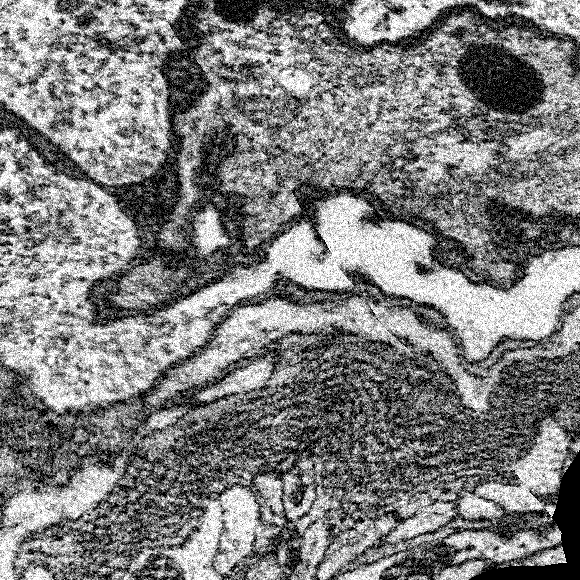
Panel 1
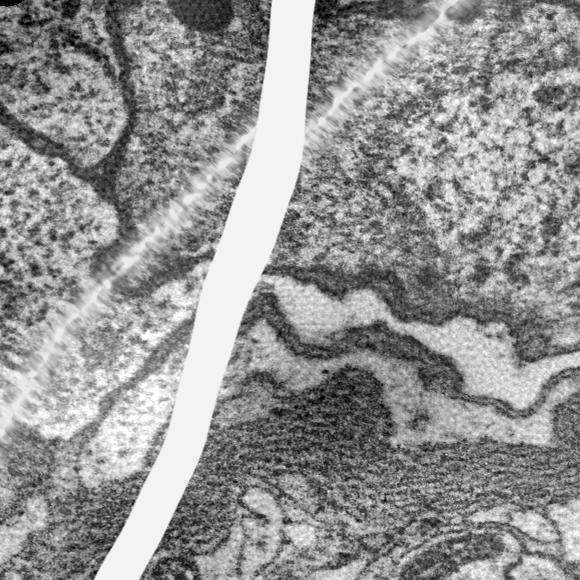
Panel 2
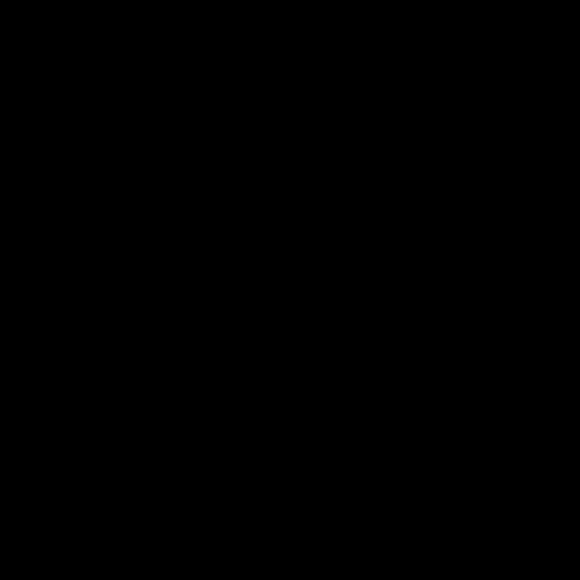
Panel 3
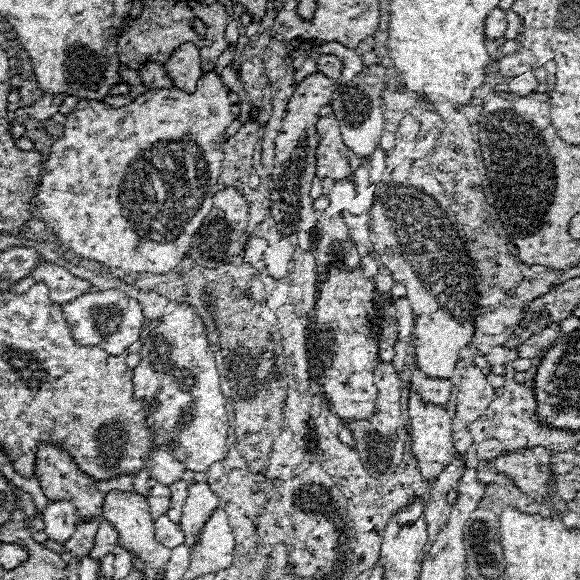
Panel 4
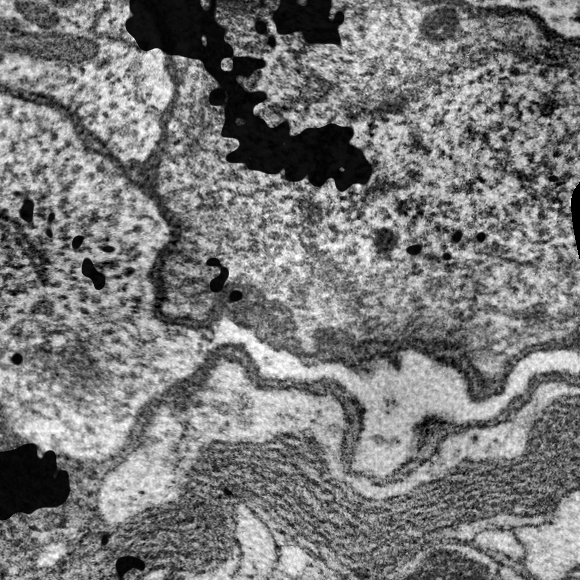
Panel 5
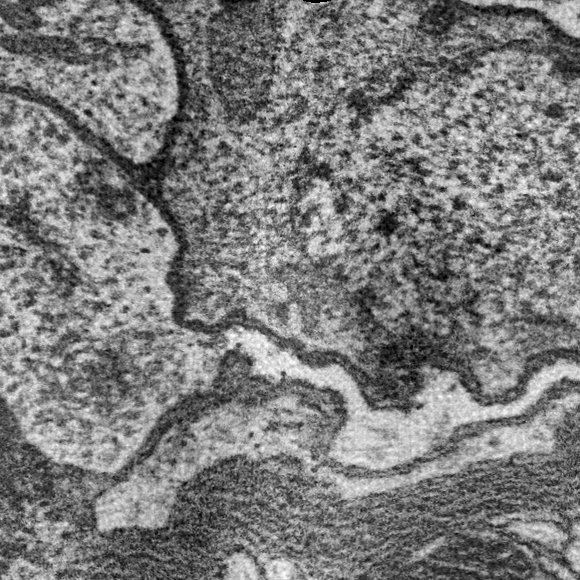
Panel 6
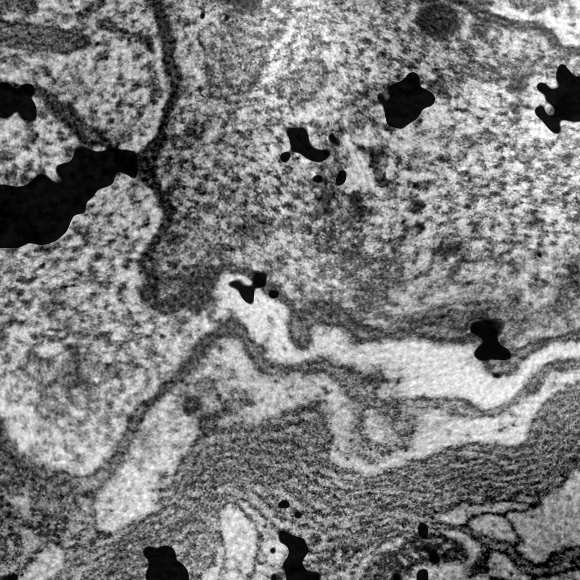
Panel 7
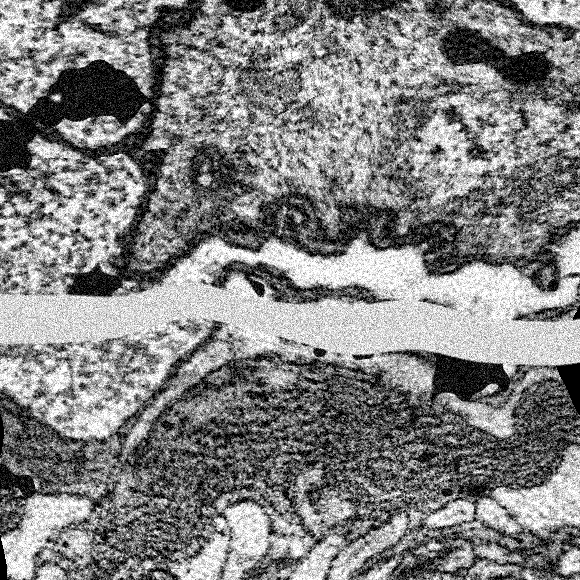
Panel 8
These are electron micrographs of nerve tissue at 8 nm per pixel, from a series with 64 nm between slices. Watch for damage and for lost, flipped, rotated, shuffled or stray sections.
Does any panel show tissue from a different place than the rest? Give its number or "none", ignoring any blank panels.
4

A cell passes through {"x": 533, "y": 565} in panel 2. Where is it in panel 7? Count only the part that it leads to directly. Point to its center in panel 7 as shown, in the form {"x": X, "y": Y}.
{"x": 500, "y": 565}

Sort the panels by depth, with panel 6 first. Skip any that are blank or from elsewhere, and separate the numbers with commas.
6, 5, 7, 2, 8, 1

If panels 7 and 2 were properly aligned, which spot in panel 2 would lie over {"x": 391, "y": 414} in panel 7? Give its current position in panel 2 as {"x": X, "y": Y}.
{"x": 432, "y": 412}

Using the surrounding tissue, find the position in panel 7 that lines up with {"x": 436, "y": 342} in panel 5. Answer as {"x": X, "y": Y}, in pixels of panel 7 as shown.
{"x": 445, "y": 338}

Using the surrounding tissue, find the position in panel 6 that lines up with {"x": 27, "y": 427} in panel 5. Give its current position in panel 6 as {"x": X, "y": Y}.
{"x": 39, "y": 436}

